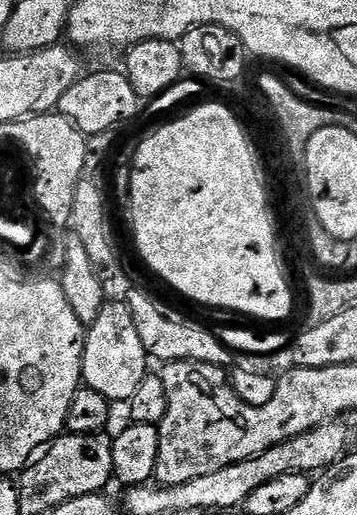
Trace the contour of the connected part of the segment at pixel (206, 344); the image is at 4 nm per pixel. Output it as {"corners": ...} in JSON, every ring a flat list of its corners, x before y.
{"corners":[[135,290,125,298,133,312,133,324,137,324,137,333,141,336,141,344,145,344,145,352,159,364,169,362,200,362,224,368,233,362,233,352,206,325,186,318,179,310,150,298,143,290]]}

